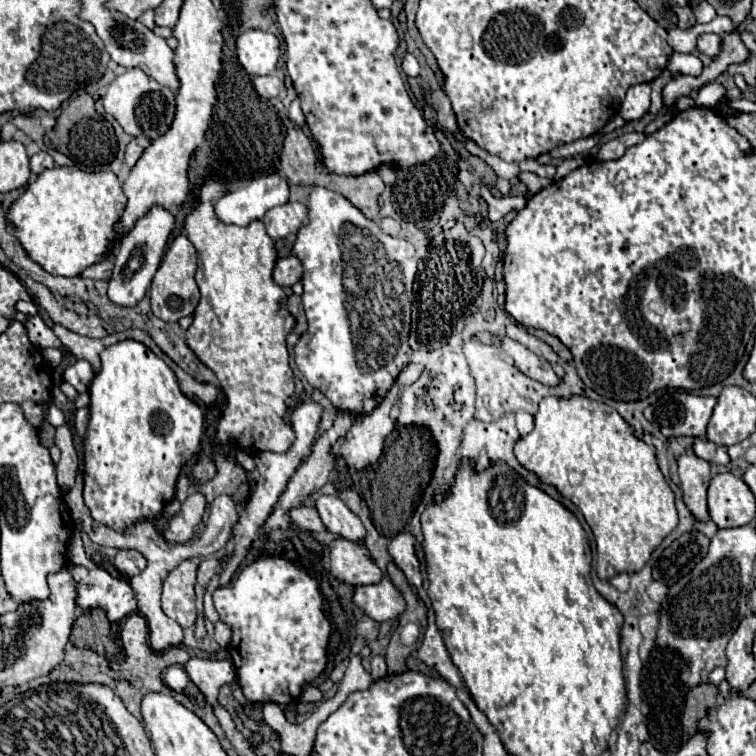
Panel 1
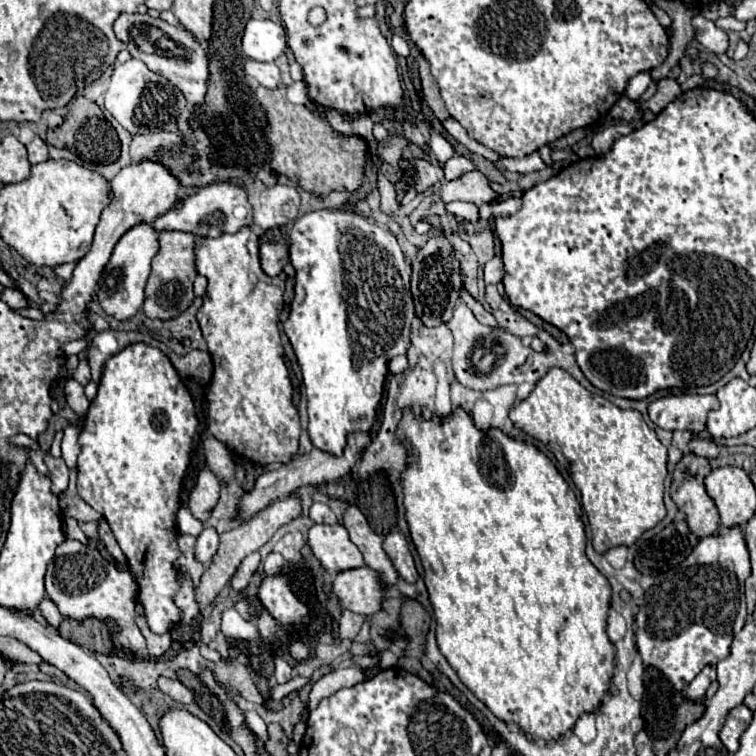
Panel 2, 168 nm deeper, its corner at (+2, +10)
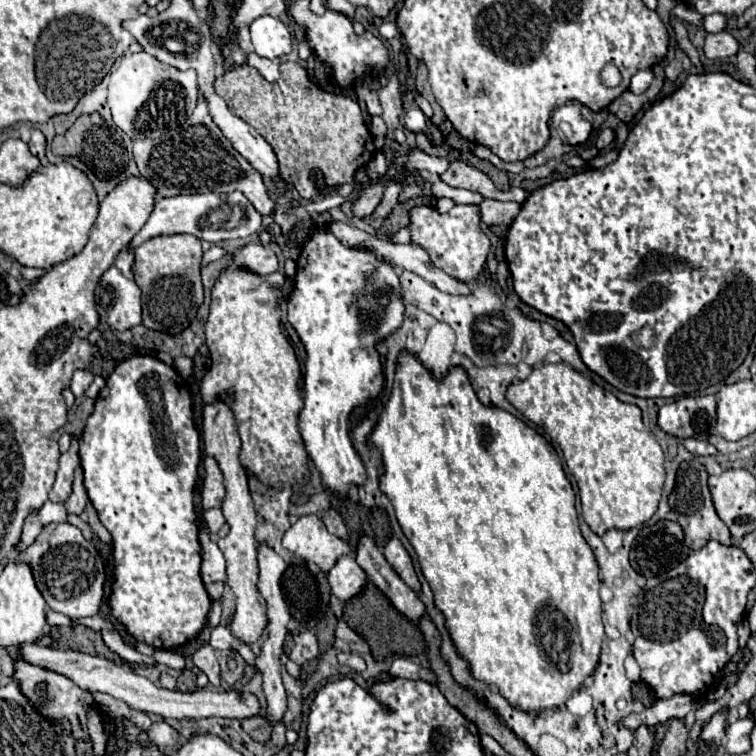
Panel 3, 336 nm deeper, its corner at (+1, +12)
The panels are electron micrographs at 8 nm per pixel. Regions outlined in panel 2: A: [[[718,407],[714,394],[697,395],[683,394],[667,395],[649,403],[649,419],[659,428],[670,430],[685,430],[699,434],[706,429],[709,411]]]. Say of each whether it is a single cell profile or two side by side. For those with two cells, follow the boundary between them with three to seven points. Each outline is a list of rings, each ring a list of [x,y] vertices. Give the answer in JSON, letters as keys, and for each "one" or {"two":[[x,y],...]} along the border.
{"A":"one"}

